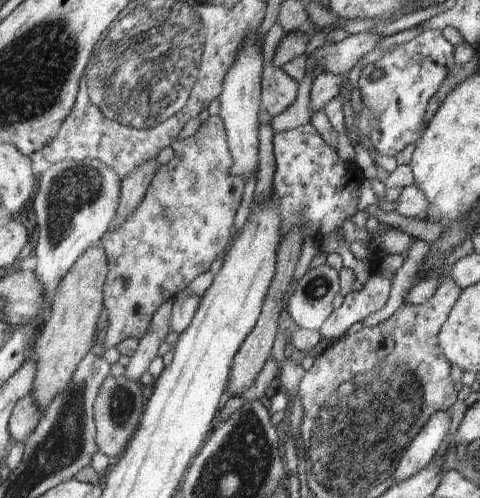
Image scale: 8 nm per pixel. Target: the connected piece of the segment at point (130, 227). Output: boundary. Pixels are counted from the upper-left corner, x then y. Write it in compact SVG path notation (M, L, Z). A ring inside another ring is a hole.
M209 115L192 137L175 139L171 147L174 157L158 168L138 209L118 229L107 231L99 242L99 246L106 250L110 268L104 286L104 304L109 324L101 346L103 348L113 348L125 339L141 340L145 336L159 307L165 301L174 301L177 294L187 290L187 282L195 278L195 274L208 271L209 264L215 260L227 240L233 214L238 210L237 204L240 203L241 190L244 189L243 177L229 174L233 158L228 148L225 126L219 115Z

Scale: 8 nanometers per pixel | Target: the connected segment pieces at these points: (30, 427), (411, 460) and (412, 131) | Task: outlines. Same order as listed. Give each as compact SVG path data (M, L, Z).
M32 394L23 397L15 405L10 418L10 435L13 441L24 444L26 438L37 428L43 415L36 403L36 398Z
M439 409L416 432L407 448L402 451L396 463L394 477L396 482L409 478L421 470L439 451L439 445L448 437L450 410Z
M425 29L413 40L393 46L390 54L373 63L366 64L357 80L361 100L372 112L372 129L368 134L371 148L385 156L395 156L407 144L415 144L424 129L424 114L429 97L437 90L439 83L446 77L448 68L454 63L453 47L443 39L439 29Z

